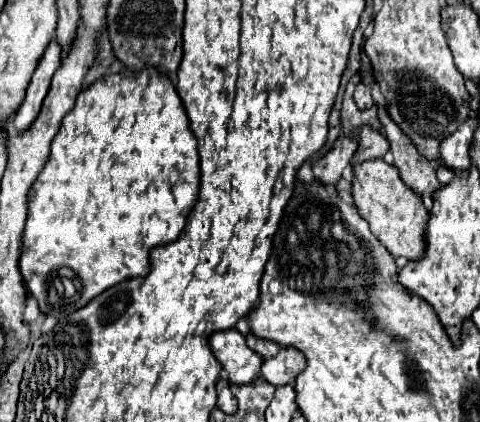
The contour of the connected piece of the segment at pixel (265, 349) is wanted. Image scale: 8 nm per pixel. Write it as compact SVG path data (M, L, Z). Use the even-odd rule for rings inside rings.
M252 334L246 336L246 342L248 342L248 346L250 346L256 354L260 354L264 360L266 360L266 358L272 358L272 356L276 356L276 354L280 352L280 346L278 346L278 344L272 344L272 342L268 342L268 340L260 340L260 338L252 336Z

